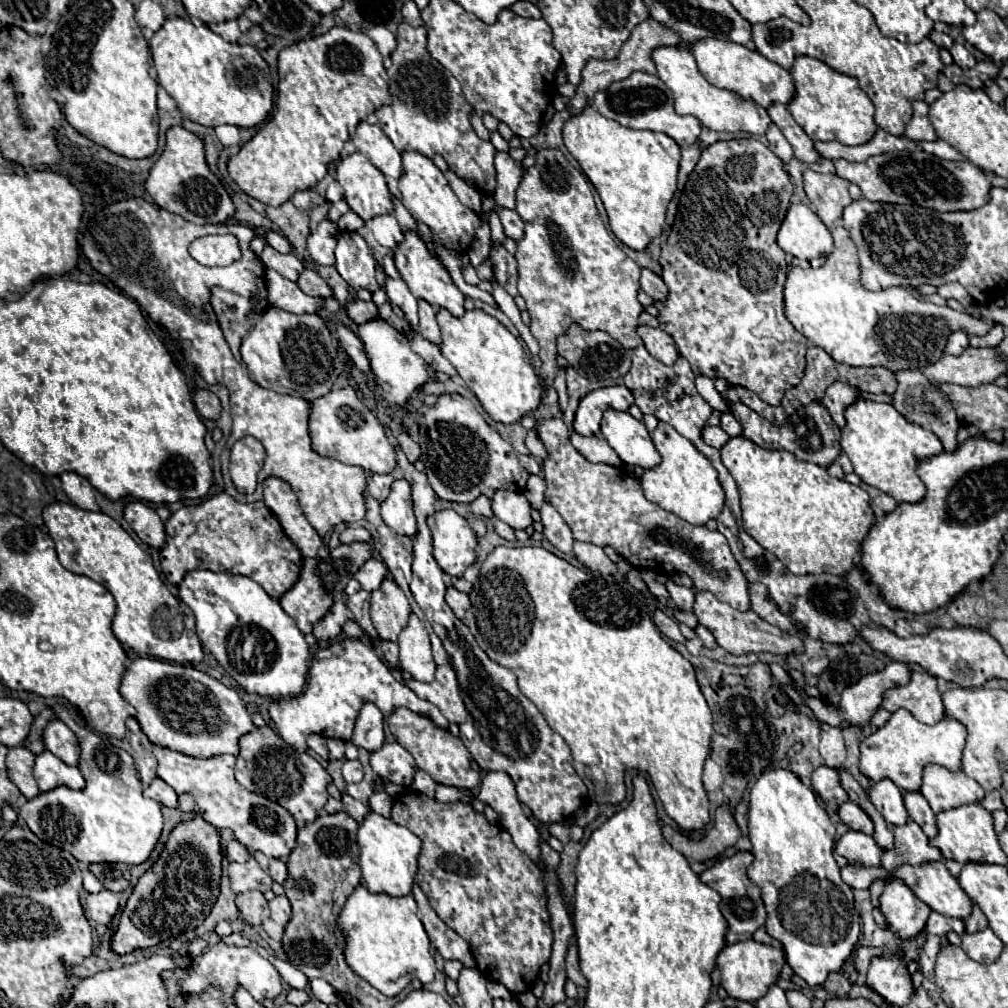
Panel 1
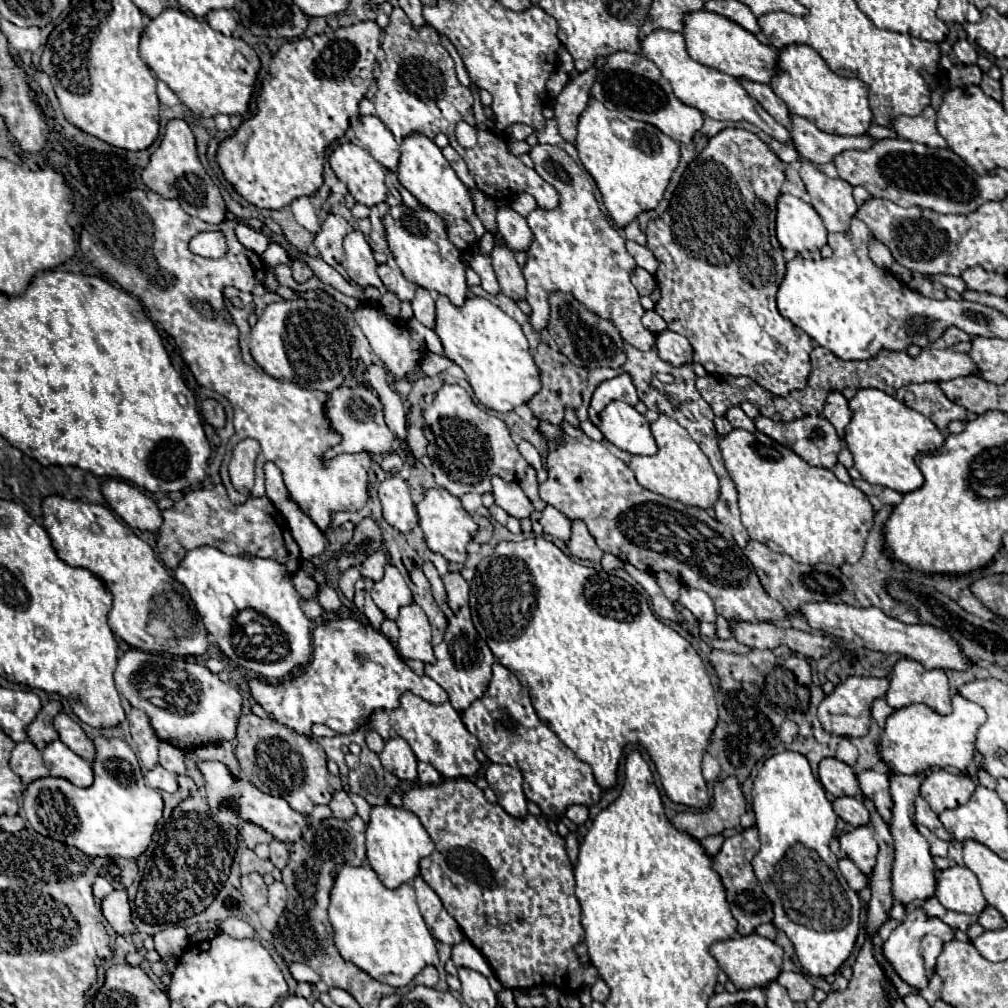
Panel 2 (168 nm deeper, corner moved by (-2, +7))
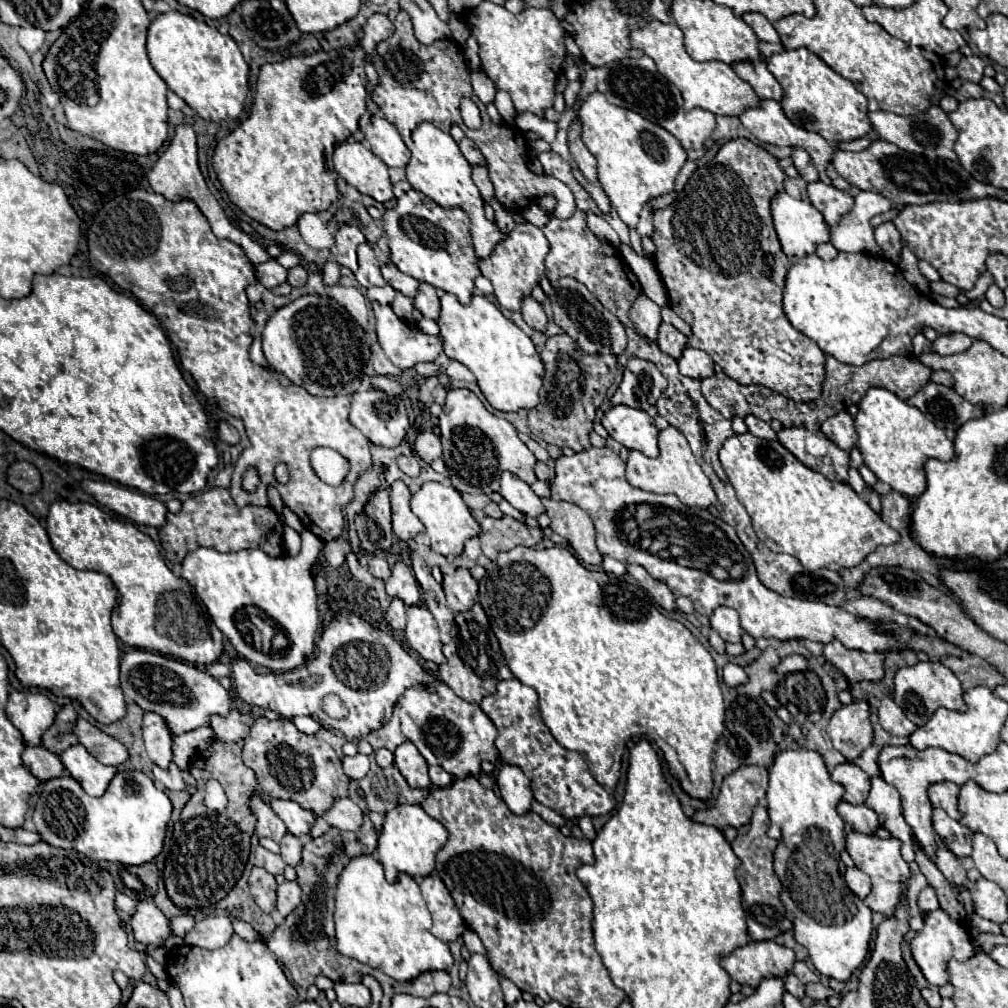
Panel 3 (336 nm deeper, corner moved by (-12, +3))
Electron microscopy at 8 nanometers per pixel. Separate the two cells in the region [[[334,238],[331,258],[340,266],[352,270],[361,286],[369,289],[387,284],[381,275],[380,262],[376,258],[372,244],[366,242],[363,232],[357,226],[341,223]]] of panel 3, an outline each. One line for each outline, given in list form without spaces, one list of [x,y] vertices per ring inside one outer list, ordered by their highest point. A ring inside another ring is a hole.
[[[341,223],[334,238],[335,244],[331,249],[331,258],[340,266],[356,272],[358,269],[357,250],[360,244],[366,242],[363,232],[357,226]]]
[[[364,242],[357,250],[358,269],[354,272],[355,278],[366,289],[383,287],[387,282],[381,275],[380,262],[376,258],[372,244]]]

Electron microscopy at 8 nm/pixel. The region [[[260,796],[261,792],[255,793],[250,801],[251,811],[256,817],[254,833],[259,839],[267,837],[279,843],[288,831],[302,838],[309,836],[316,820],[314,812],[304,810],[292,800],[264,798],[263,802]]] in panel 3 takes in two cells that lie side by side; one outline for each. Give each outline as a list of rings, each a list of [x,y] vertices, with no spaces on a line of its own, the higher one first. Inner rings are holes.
[[[261,792],[255,793],[250,801],[251,811],[255,814],[256,825],[254,833],[257,837],[271,838],[275,842],[281,842],[283,836],[287,834],[287,827],[284,822],[276,816],[272,808],[268,806],[267,800],[259,798],[262,796]]]
[[[272,798],[267,800],[268,806],[272,808],[281,821],[287,827],[291,835],[306,838],[313,827],[316,814],[309,810],[304,810],[292,800],[281,800]]]

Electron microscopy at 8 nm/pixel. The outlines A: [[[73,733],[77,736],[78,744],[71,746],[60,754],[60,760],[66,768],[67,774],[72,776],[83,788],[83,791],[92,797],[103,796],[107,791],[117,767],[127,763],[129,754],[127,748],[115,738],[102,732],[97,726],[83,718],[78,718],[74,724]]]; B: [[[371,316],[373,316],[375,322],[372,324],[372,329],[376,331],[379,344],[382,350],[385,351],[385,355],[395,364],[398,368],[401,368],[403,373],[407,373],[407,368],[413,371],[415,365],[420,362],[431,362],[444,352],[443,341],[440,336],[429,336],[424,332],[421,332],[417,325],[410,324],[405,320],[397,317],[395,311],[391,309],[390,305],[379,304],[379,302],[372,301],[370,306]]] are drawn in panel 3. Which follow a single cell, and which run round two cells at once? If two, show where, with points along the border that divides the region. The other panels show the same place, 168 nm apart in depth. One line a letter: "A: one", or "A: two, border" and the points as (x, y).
A: two, border (78, 744), (80, 743), (97, 760), (116, 767)
B: one

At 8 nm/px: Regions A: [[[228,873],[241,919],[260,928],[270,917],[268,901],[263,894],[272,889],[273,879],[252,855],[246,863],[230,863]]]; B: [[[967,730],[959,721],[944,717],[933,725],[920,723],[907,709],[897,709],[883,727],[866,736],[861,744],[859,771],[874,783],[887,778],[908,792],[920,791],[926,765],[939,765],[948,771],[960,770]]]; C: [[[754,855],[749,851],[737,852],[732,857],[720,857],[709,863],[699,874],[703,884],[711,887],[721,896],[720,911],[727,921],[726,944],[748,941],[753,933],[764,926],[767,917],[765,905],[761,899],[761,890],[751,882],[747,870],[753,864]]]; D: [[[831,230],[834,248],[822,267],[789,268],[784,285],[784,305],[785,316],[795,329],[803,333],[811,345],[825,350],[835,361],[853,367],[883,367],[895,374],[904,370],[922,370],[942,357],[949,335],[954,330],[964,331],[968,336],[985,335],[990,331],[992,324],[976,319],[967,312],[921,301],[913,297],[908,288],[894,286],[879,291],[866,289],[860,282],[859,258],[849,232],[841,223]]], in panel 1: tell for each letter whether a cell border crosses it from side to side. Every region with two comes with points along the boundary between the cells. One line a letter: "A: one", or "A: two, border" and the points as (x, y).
A: two, border (263, 893), (260, 890), (252, 889), (236, 894)
B: one
C: one
D: one

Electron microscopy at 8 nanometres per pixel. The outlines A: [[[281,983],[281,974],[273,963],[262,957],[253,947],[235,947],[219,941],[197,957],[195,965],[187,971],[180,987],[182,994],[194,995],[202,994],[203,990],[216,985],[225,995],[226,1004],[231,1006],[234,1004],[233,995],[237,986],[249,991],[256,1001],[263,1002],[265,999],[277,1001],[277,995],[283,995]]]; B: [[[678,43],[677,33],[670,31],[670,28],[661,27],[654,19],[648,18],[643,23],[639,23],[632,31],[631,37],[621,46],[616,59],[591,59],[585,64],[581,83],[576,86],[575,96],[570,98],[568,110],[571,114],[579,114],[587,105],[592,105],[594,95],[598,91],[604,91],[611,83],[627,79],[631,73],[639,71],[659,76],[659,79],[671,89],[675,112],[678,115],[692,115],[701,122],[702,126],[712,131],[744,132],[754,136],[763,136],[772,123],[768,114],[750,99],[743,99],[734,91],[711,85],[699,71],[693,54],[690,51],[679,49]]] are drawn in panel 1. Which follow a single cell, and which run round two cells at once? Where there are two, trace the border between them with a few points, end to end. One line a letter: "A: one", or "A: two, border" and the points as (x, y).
A: one
B: two, border (676, 46), (659, 46), (652, 53), (651, 57), (655, 65), (656, 74)

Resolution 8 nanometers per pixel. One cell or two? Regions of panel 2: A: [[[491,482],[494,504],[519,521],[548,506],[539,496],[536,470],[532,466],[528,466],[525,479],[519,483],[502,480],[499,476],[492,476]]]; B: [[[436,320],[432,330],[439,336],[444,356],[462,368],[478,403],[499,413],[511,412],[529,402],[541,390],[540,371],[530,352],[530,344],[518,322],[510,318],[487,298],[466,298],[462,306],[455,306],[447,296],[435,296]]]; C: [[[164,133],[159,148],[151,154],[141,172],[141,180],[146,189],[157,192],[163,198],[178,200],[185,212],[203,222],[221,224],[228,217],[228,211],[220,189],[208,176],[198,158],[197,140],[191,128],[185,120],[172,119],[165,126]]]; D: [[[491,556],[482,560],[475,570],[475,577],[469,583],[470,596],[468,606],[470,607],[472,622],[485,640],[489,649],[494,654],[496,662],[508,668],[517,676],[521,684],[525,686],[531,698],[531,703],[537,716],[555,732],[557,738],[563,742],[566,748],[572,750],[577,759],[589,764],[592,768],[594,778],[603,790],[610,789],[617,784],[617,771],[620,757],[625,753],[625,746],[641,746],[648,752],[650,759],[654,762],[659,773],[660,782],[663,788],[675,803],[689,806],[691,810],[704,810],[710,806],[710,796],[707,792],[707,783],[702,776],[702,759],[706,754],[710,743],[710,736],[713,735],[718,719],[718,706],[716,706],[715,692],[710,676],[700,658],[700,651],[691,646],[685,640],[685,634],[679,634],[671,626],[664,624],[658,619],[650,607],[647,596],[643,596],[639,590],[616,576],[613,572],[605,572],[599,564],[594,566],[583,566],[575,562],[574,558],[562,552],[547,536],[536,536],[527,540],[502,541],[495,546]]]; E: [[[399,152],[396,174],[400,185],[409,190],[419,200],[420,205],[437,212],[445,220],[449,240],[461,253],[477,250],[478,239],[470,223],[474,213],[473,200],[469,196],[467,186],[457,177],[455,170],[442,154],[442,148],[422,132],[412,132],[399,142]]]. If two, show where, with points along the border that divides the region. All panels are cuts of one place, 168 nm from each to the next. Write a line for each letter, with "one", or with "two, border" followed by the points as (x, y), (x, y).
A: two, border (519, 483), (520, 488), (535, 509)
B: one
C: one
D: one
E: one

